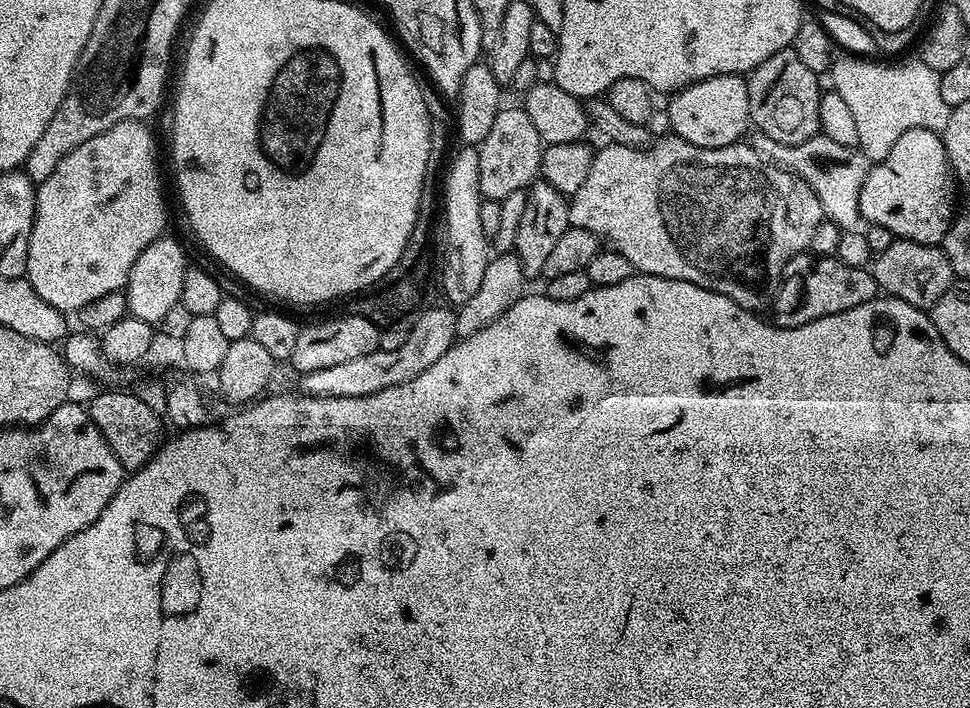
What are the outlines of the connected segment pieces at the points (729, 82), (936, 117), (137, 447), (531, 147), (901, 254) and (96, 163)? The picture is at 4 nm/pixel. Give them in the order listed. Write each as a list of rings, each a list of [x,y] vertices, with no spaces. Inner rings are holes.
[[[743,75],[739,76],[711,76],[705,80],[699,80],[680,89],[671,97],[668,104],[668,124],[671,135],[681,136],[686,142],[690,142],[699,148],[721,148],[743,141],[744,131],[750,128],[750,94],[748,82]]]
[[[845,55],[845,60],[833,59],[830,69],[831,87],[842,94],[858,129],[858,148],[869,161],[884,160],[894,142],[906,130],[925,128],[943,133],[952,109],[942,99],[940,73],[930,70],[919,58],[909,64],[875,64],[875,59]]]
[[[100,392],[87,405],[94,426],[106,438],[110,450],[118,458],[125,471],[136,471],[148,463],[156,454],[160,441],[161,417],[146,403],[143,395],[132,392]]]
[[[501,107],[498,118],[494,118],[494,127],[490,134],[482,138],[478,145],[478,182],[480,195],[485,200],[506,198],[506,194],[525,191],[540,176],[540,163],[546,145],[541,140],[534,122],[524,112],[523,107]]]
[[[899,238],[893,239],[892,244],[886,246],[886,250],[875,253],[870,271],[881,293],[925,310],[931,310],[938,298],[942,298],[942,294],[946,294],[946,290],[954,282],[952,264],[946,258],[943,247]]]
[[[123,120],[110,126],[110,130],[102,130],[102,134],[90,138],[90,142],[82,142],[82,146],[78,146],[78,150],[70,150],[70,154],[66,154],[66,158],[62,158],[62,162],[58,162],[54,174],[50,174],[50,178],[46,178],[46,182],[38,185],[34,226],[26,254],[26,278],[30,282],[30,286],[34,286],[34,290],[38,290],[38,296],[46,302],[50,302],[50,306],[54,306],[54,310],[65,314],[79,314],[82,306],[94,302],[94,298],[102,298],[102,294],[121,291],[128,283],[128,275],[134,262],[138,262],[138,254],[142,254],[142,250],[146,250],[146,246],[150,246],[150,242],[165,235],[164,223],[168,220],[168,208],[164,205],[164,188],[160,185],[160,164],[156,161],[156,140],[152,137],[148,126],[142,120]]]

